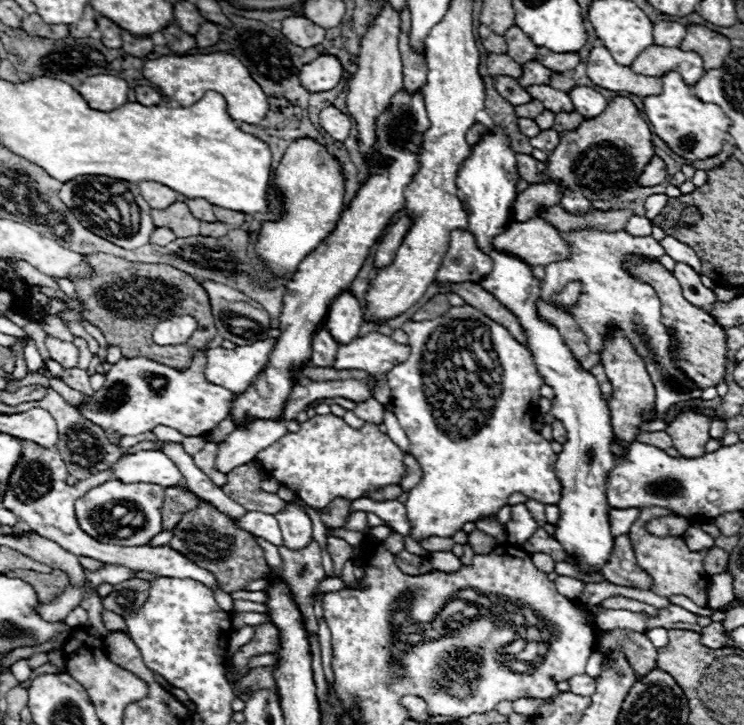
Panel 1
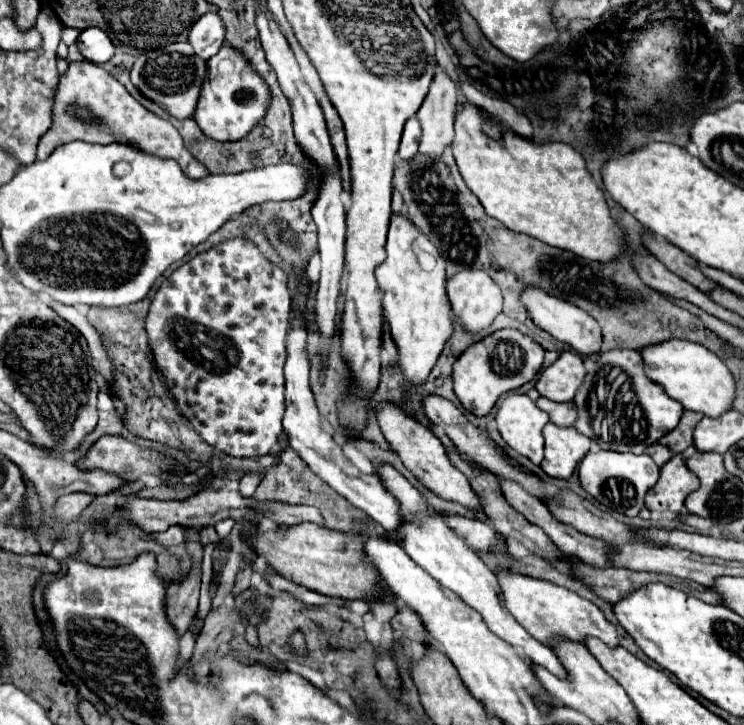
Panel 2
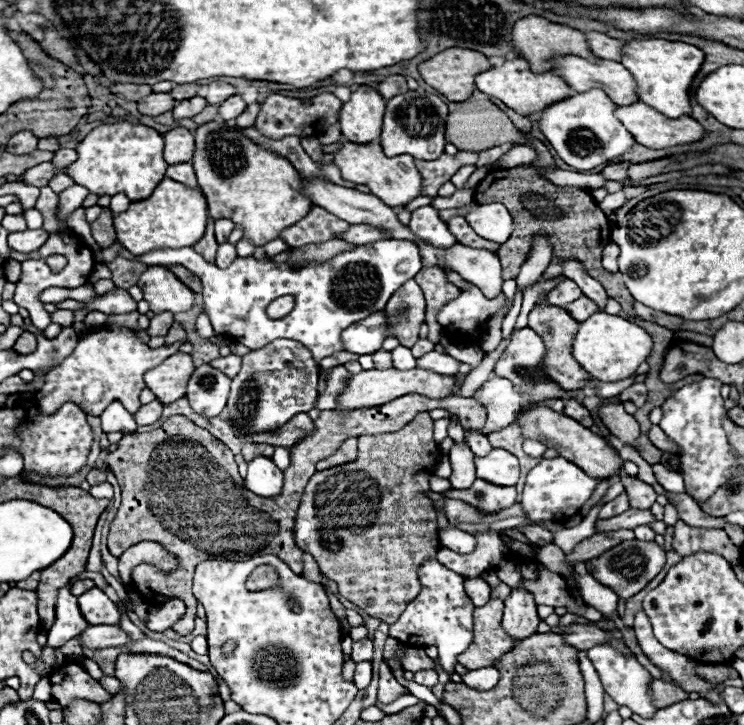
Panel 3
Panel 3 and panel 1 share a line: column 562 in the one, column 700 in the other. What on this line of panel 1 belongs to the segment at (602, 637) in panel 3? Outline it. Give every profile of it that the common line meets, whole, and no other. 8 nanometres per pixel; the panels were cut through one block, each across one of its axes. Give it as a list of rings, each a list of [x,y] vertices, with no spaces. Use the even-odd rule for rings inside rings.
[[[712,622],[710,626],[704,626],[700,636],[702,636],[702,644],[710,648],[722,648],[728,642],[728,636],[722,634],[722,622]]]

